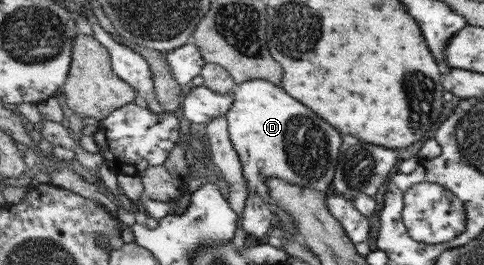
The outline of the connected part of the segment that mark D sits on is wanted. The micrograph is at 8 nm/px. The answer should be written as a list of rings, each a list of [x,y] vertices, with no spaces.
[[[264,79],[249,80],[238,85],[233,92],[235,104],[227,114],[231,137],[235,148],[241,154],[245,174],[254,191],[252,199],[247,201],[242,225],[248,241],[257,239],[257,244],[265,245],[268,236],[274,231],[276,221],[268,179],[279,177],[306,189],[329,191],[333,185],[333,173],[336,173],[335,165],[338,165],[341,137],[329,123],[323,121],[323,117],[317,117],[315,111],[311,111],[307,105],[289,95],[282,85],[275,82]]]

